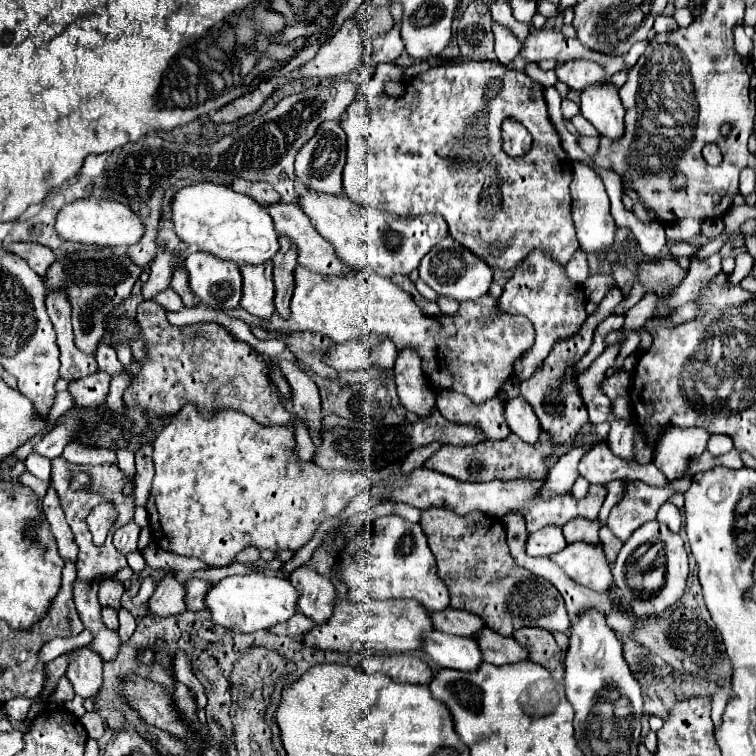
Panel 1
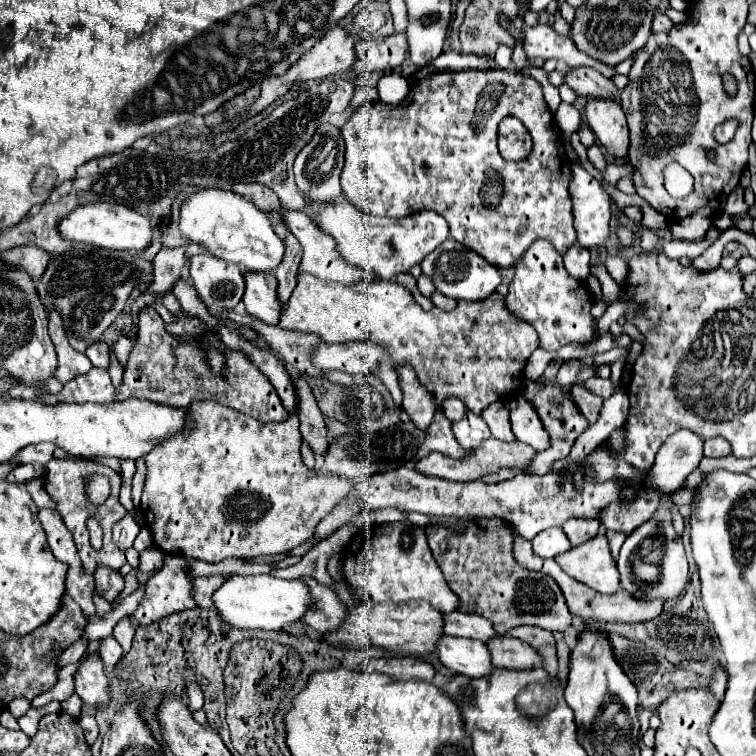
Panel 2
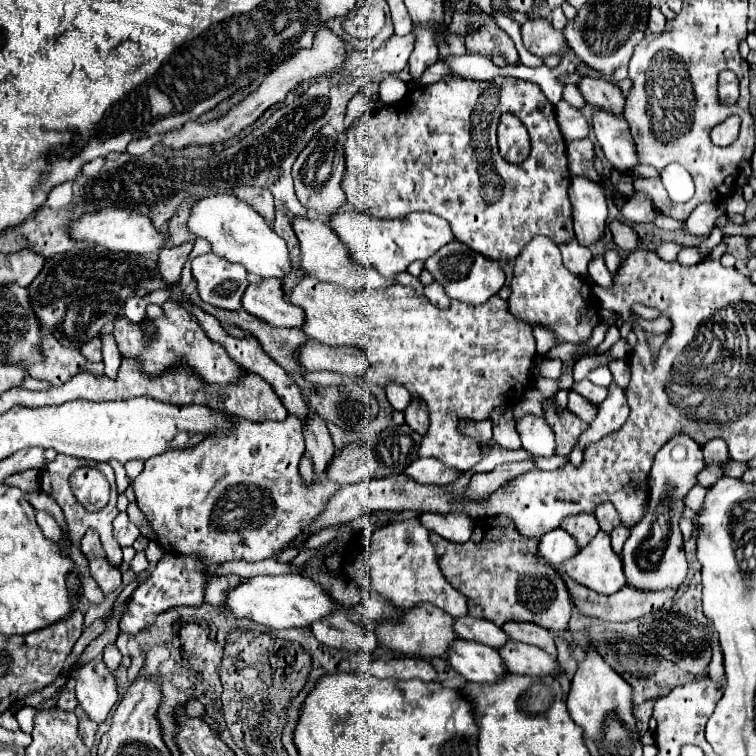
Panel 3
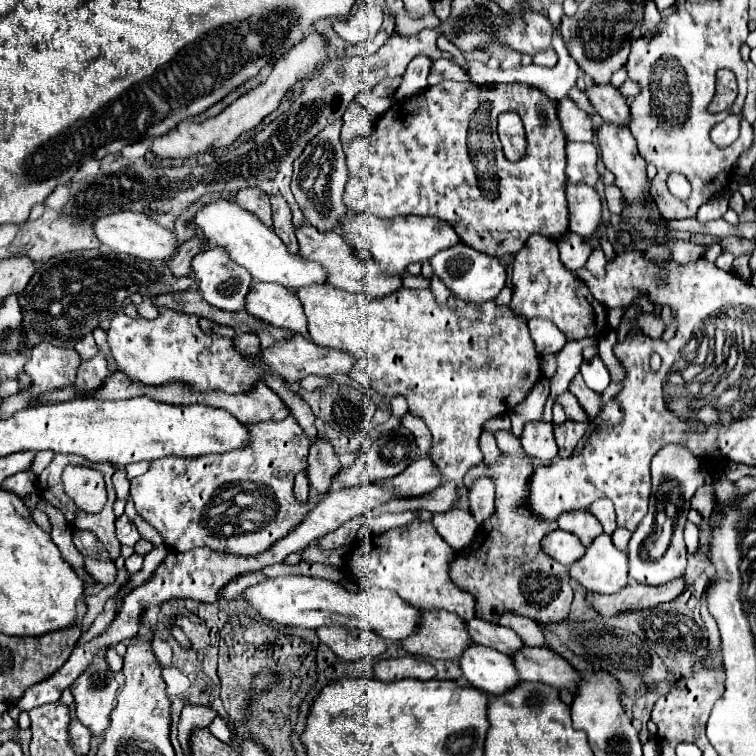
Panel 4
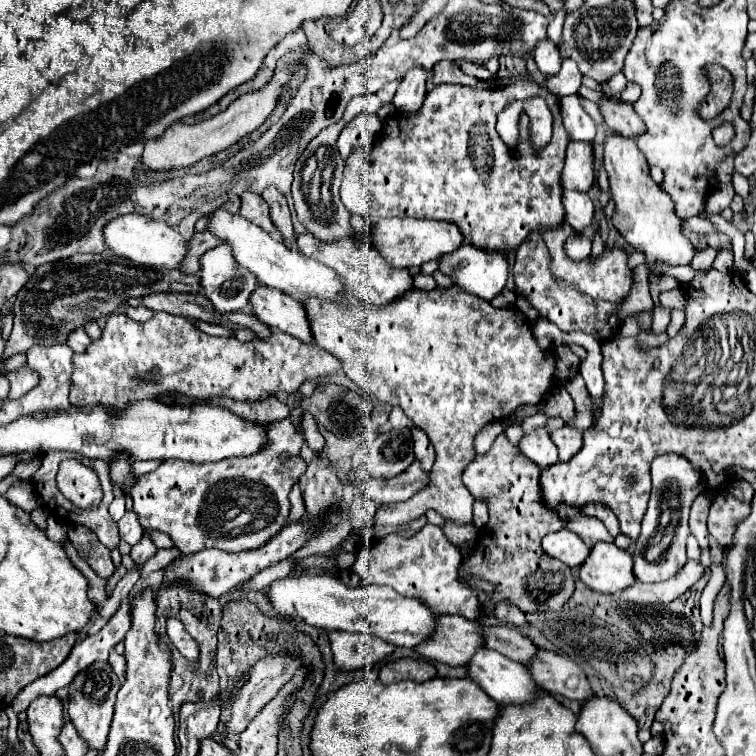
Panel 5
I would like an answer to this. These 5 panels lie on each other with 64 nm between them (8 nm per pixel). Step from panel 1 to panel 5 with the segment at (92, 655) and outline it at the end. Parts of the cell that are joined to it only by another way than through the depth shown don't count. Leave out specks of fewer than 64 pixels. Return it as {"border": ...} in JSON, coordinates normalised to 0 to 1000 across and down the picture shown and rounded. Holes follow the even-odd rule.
{"border":[[[124,876],[114,886],[108,886],[93,902],[93,907],[90,907],[90,915],[93,915],[90,947],[101,958],[101,966],[106,968],[106,974],[111,974],[111,979],[116,981],[116,987],[127,989],[130,995],[135,995],[135,989],[140,984],[140,974],[143,974],[143,966],[146,966],[146,955],[148,955],[148,942],[151,942],[151,929],[153,929],[156,910],[159,910],[159,902],[156,902],[156,897],[148,889],[148,884],[146,884],[143,876]],[[116,902],[119,902],[122,910],[114,915],[111,907]]]}

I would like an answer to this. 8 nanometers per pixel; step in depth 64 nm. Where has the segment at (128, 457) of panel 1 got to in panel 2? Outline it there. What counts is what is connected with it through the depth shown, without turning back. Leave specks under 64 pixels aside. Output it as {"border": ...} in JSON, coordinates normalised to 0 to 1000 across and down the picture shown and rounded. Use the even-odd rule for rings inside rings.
{"border":[[[159,608],[159,619],[161,619],[161,643],[172,646],[175,630],[180,626],[180,614],[177,608]]]}

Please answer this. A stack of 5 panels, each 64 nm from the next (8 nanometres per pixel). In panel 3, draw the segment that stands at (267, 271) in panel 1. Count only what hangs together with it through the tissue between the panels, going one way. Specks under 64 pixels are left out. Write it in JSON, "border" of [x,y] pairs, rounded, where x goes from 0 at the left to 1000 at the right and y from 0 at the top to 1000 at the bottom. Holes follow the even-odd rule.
{"border":[[[356,368],[347,373],[331,373],[320,405],[328,415],[360,429],[360,431],[397,431],[399,429],[399,410],[378,402],[376,386],[373,386],[373,373],[365,368]]]}

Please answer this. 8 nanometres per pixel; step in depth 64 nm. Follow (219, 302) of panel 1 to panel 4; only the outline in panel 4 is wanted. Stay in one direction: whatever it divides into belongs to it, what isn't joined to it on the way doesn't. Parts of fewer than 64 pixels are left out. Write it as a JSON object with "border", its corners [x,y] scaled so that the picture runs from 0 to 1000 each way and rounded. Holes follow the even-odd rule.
{"border":[[[278,328],[275,333],[265,333],[257,339],[254,344],[254,362],[262,370],[262,384],[267,389],[267,394],[280,402],[283,407],[291,410],[302,410],[302,413],[312,413],[323,407],[323,394],[331,384],[331,370],[333,365],[328,362],[325,354],[315,352],[312,347],[307,347],[296,331],[291,328]]]}

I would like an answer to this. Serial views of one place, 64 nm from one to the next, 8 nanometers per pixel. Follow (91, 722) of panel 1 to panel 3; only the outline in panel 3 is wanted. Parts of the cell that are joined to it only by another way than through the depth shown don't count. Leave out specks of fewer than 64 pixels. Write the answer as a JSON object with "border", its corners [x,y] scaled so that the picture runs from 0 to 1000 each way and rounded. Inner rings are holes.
{"border":[[[106,950],[106,955],[103,955],[103,968],[106,968],[106,974],[108,974],[108,979],[111,979],[111,984],[119,989],[122,984],[124,984],[124,974],[127,974],[127,966],[130,966],[130,958],[127,955],[122,955],[119,950]]]}

